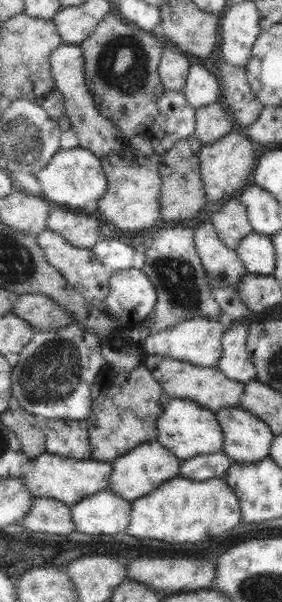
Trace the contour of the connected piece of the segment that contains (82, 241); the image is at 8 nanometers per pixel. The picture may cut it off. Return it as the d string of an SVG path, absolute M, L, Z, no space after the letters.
M51 208L46 219L46 229L61 234L72 246L91 249L100 240L102 228L88 214L70 214Z

